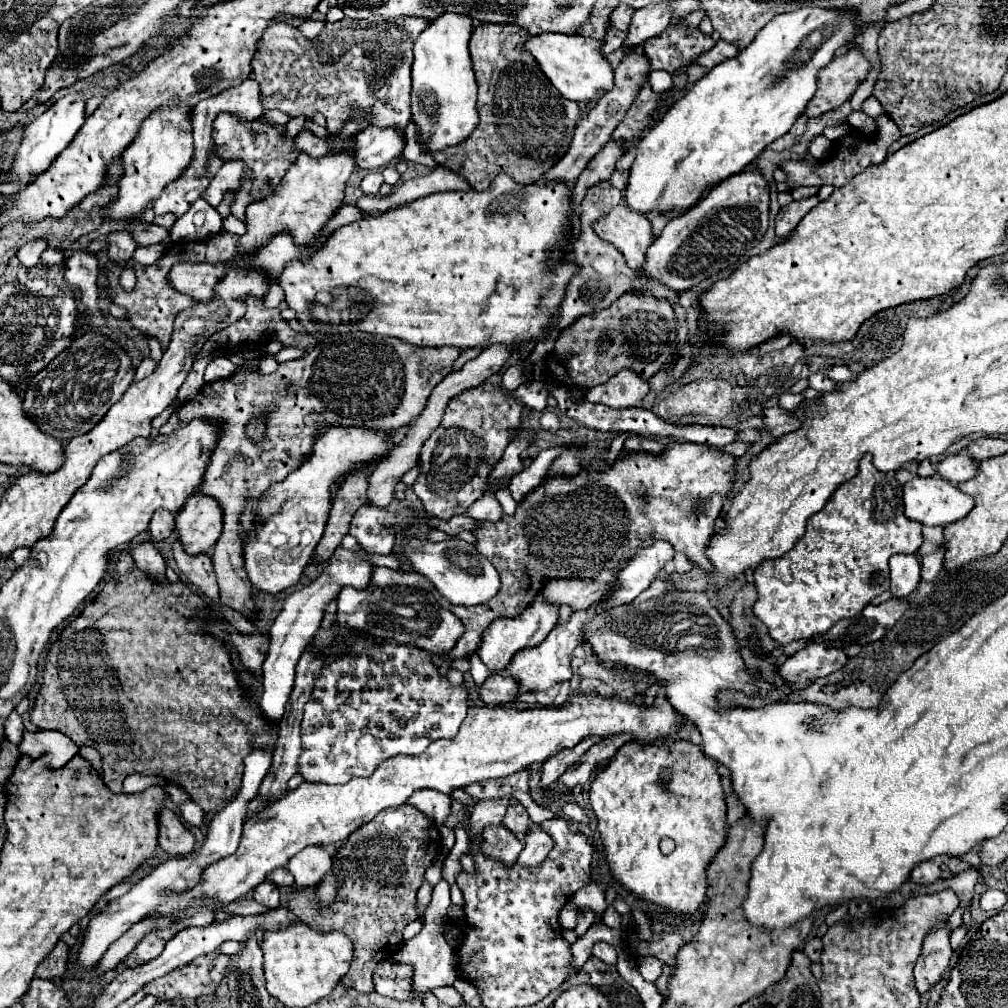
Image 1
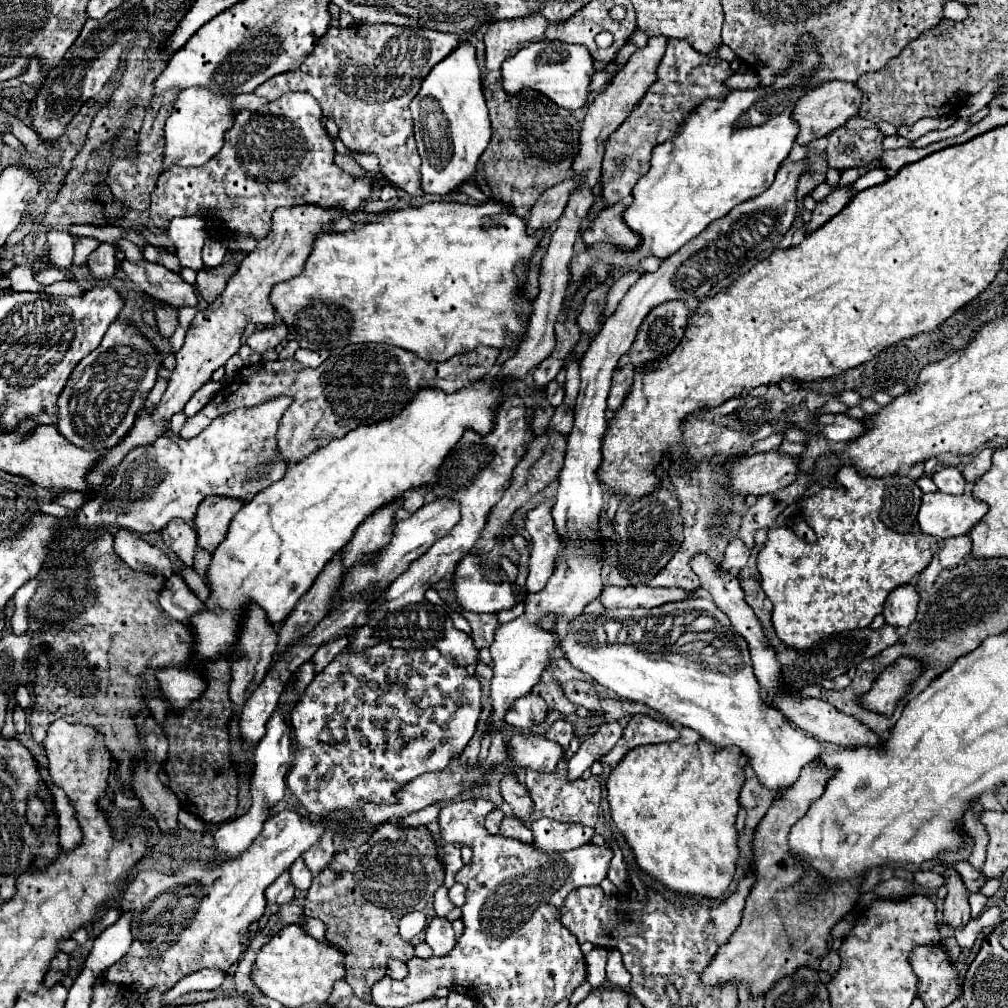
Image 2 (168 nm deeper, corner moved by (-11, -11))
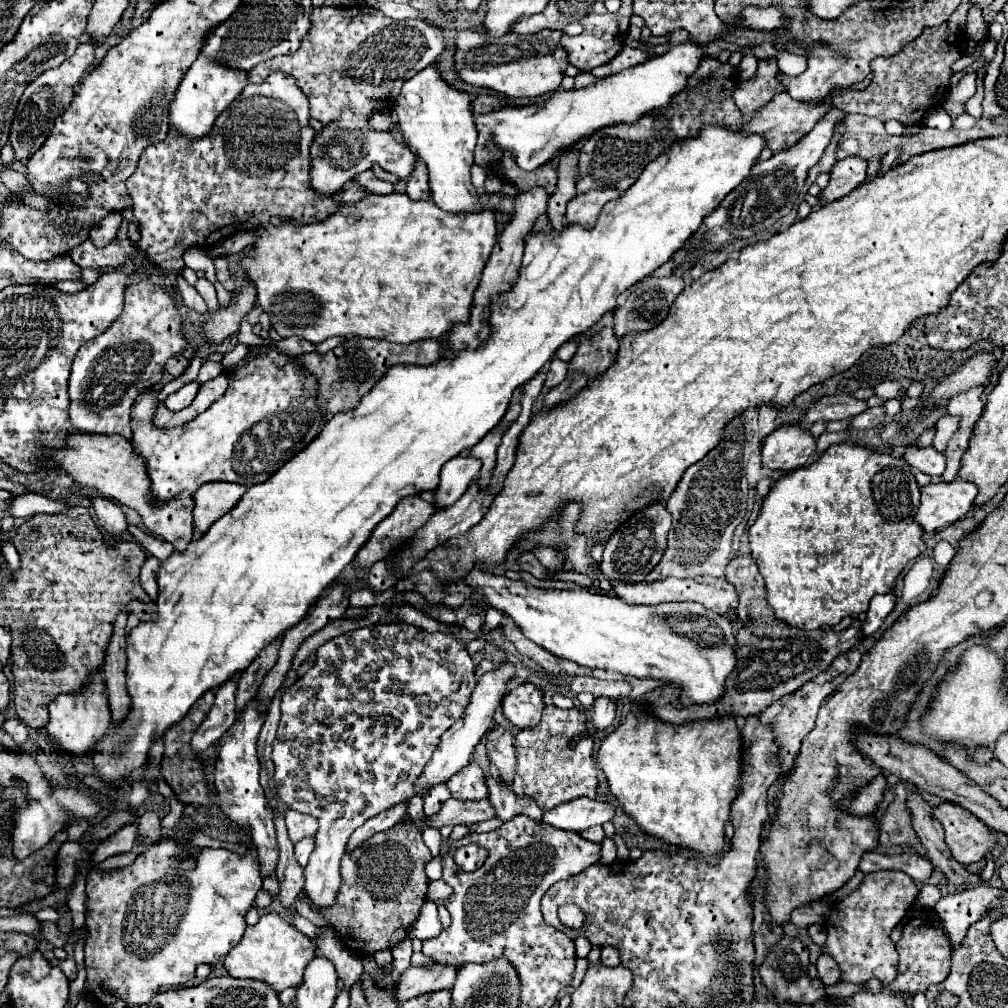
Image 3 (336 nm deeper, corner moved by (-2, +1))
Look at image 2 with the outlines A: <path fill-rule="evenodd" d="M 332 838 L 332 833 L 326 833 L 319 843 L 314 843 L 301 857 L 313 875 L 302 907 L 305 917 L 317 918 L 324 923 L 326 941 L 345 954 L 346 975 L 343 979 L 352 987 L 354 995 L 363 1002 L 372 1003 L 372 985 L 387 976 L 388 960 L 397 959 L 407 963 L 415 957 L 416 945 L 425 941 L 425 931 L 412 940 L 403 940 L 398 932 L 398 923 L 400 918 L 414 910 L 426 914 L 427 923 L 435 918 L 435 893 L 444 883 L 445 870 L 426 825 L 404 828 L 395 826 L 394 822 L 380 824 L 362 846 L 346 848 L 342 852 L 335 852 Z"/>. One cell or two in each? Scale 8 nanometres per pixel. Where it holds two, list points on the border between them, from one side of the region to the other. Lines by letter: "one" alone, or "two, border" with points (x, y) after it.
A: two, border (335, 852), (327, 866), (313, 877)

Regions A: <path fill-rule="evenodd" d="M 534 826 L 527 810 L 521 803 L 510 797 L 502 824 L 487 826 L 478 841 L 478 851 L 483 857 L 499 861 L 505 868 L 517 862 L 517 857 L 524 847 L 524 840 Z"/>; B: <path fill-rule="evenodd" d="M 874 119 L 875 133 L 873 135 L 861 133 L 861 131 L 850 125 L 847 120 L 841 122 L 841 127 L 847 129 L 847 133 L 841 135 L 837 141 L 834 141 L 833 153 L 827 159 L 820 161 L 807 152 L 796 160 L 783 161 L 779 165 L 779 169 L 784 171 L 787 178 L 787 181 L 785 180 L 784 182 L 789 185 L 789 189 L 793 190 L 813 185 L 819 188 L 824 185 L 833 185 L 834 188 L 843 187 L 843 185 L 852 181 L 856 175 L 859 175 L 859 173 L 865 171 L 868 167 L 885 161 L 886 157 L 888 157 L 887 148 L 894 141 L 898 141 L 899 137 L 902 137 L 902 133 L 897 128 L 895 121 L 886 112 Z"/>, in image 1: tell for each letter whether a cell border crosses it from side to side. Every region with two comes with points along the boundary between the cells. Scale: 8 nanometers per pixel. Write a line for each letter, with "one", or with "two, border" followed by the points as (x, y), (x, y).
A: two, border (501, 824), (512, 832), (523, 842)
B: one

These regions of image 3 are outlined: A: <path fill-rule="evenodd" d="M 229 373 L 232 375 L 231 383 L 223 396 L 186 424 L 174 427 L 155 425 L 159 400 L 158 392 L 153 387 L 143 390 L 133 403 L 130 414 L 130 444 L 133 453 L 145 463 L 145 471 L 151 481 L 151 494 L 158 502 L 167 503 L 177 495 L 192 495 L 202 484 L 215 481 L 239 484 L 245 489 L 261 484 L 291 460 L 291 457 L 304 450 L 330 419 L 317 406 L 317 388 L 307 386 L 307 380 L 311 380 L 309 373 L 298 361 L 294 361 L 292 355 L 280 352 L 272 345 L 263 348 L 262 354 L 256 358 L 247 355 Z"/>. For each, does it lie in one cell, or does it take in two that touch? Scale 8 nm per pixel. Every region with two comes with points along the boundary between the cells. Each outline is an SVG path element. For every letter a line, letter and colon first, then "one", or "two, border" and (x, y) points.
A: one

